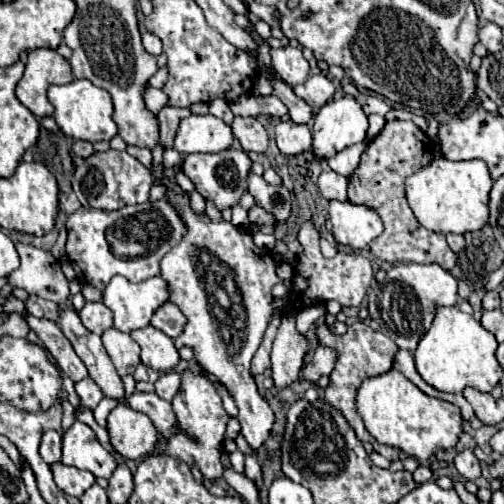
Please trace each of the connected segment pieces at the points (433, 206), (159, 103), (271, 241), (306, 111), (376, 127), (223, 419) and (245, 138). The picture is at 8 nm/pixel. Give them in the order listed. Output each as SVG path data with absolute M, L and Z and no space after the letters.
M432 160L426 168L406 178L406 198L416 220L432 232L466 234L480 230L488 222L488 192L492 178L482 160L452 162Z
M146 86L146 90L144 90L144 104L146 104L146 108L154 114L154 116L158 116L158 112L164 108L164 104L166 104L166 94L162 92L162 90L158 90L158 88L152 88L152 86Z
M262 232L253 234L253 240L259 248L268 248L270 251L276 242L276 238L273 234L263 234Z
M270 74L272 78L272 88L274 88L274 94L286 104L288 108L288 114L290 114L290 120L296 122L296 124L306 124L310 126L312 124L312 118L314 118L314 110L302 100L298 98L290 86L286 86L284 82L278 82L274 74Z
M370 114L370 116L368 116L368 120L370 120L368 140L374 140L374 138L376 138L376 136L382 132L382 128L384 128L386 120L384 120L384 116L378 116L378 114Z
M184 370L182 372L182 386L178 390L178 394L172 400L172 408L176 412L178 418L178 426L182 430L180 440L166 440L166 442L158 442L156 452L164 452L170 456L176 456L180 460L184 460L186 464L198 464L200 472L204 474L206 480L216 480L222 476L222 462L220 462L220 454L222 454L222 442L224 442L224 430L226 430L226 422L230 420L226 410L222 408L222 398L216 390L216 384L210 382L204 374L194 372L194 370Z
M236 116L232 122L232 132L246 152L264 152L268 148L268 134L256 118Z

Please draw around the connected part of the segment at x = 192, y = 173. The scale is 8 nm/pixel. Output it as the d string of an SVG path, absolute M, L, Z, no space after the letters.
M222 150L218 154L186 154L184 174L194 182L196 190L212 200L218 210L224 210L228 206L236 206L240 196L246 192L246 174L250 172L250 158L242 150Z

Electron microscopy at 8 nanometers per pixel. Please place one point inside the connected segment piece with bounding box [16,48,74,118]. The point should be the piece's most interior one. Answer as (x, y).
(44, 67)

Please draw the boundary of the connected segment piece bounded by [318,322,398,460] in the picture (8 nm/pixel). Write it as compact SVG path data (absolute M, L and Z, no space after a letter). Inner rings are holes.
M354 322L346 334L342 336L336 336L336 334L330 334L328 328L322 324L318 326L318 338L320 338L320 344L324 346L330 346L338 352L338 362L336 362L336 368L334 372L330 374L330 384L326 388L326 396L324 400L334 406L336 410L340 410L348 424L354 428L356 436L362 440L362 442L372 442L374 450L378 454L382 454L386 460L396 460L398 458L398 450L394 446L384 446L384 444L378 444L370 434L368 430L364 428L364 422L362 418L356 414L356 406L354 406L354 398L356 398L356 390L360 386L360 382L366 378L366 376L378 376L378 374L384 374L392 368L392 362L394 362L394 356L398 352L398 346L394 344L394 340L390 340L388 336L384 336L382 332L376 332L372 330L368 324L364 322Z

